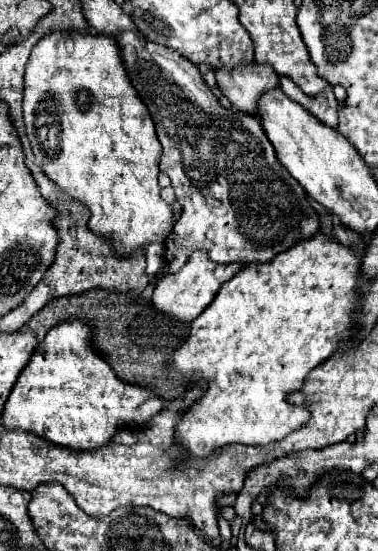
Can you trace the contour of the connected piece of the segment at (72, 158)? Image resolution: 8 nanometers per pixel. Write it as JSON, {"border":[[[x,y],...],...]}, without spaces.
{"border":[[[50,33],[48,37],[44,37],[34,47],[34,51],[30,55],[30,61],[26,65],[26,75],[24,75],[24,125],[26,125],[26,135],[32,143],[36,165],[46,173],[46,177],[58,189],[62,189],[66,195],[70,195],[72,199],[76,199],[76,201],[80,201],[82,205],[88,207],[88,211],[90,211],[90,219],[88,219],[90,231],[94,235],[110,241],[116,257],[130,257],[134,251],[144,249],[150,243],[164,241],[170,235],[172,207],[166,201],[162,201],[160,185],[158,185],[158,173],[160,173],[158,165],[160,165],[160,157],[162,157],[162,145],[156,137],[156,129],[154,129],[154,123],[152,123],[152,117],[150,117],[146,105],[142,103],[136,89],[128,81],[128,75],[122,67],[120,51],[118,51],[118,45],[116,45],[114,37],[98,35],[98,33],[86,33],[86,35],[82,35],[82,33]]]}

